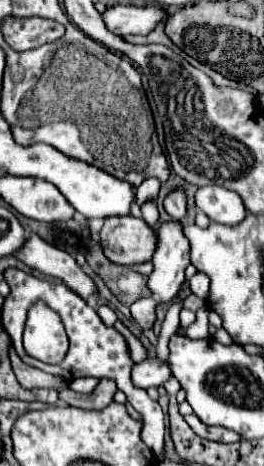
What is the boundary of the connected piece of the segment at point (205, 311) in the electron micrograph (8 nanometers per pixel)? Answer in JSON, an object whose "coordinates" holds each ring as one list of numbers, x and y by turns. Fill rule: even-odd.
{"coordinates":[[204,305,196,312,196,321,192,326,184,328,182,332,192,338,192,340,198,340,198,338,208,338,208,316,210,309,207,305]]}

